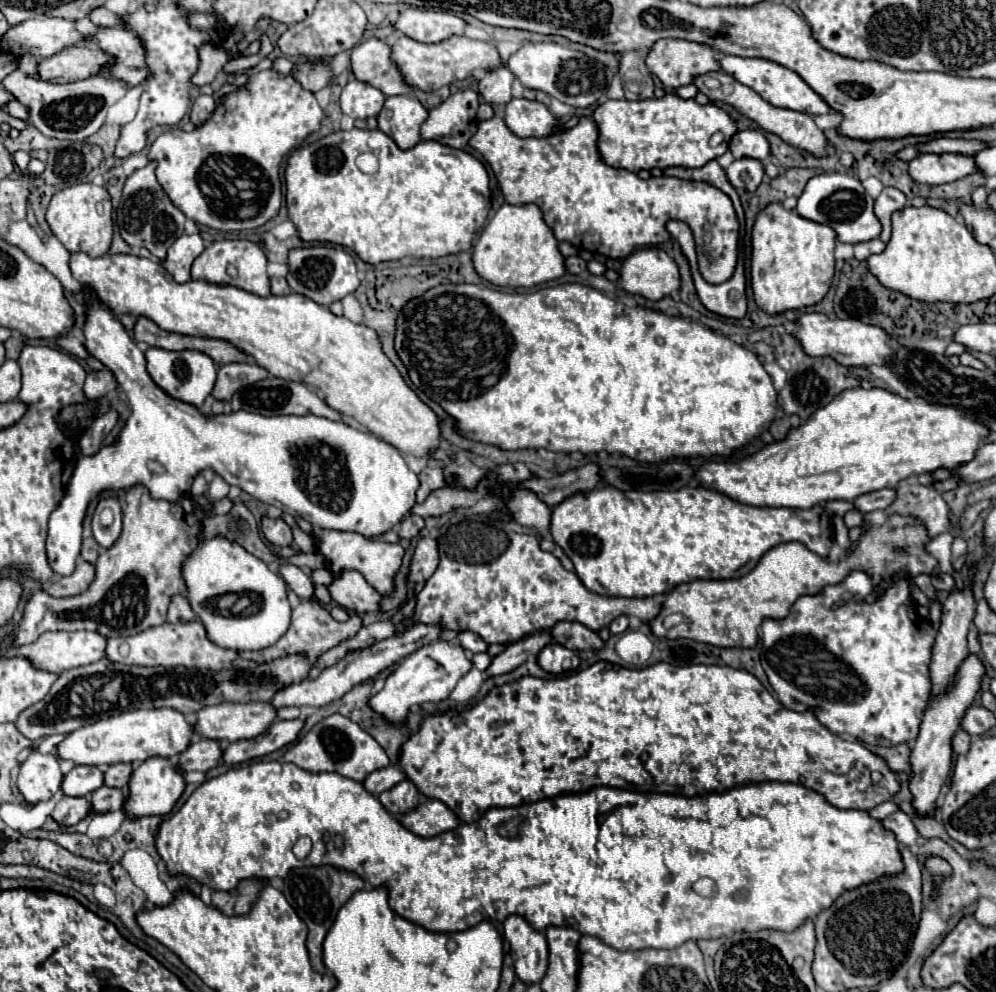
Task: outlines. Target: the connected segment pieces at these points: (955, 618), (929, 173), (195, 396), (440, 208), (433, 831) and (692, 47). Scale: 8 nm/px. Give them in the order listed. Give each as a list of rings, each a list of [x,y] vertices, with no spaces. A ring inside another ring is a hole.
[[[966,587],[964,591],[952,591],[950,597],[944,601],[944,609],[942,609],[942,621],[940,621],[940,629],[932,647],[932,661],[930,661],[930,699],[934,699],[934,695],[938,695],[938,691],[946,691],[946,683],[950,683],[950,679],[954,679],[954,671],[958,671],[958,663],[962,663],[962,659],[966,659],[968,647],[966,647],[966,635],[970,629],[970,623],[974,619],[974,607],[976,601],[972,597],[970,587]]]
[[[924,153],[918,159],[910,161],[910,175],[914,181],[924,185],[942,185],[958,181],[974,171],[980,171],[972,157],[964,155],[936,155]]]
[[[148,349],[146,351],[146,361],[148,361],[148,373],[166,391],[170,397],[190,403],[194,407],[202,407],[206,397],[210,397],[210,391],[214,389],[214,379],[218,377],[218,367],[216,363],[200,353],[200,351],[164,351],[164,349]]]
[[[380,129],[334,131],[316,143],[296,149],[286,165],[286,207],[302,241],[334,243],[354,249],[364,263],[396,261],[402,257],[444,257],[466,251],[478,227],[484,225],[490,211],[490,187],[484,165],[466,151],[450,149],[438,141],[420,141],[416,147],[402,151]],[[370,151],[378,155],[380,169],[372,175],[362,173],[354,159]]]
[[[428,799],[420,803],[416,809],[404,813],[400,817],[400,823],[418,837],[436,837],[440,833],[446,833],[458,827],[460,821],[450,811],[450,807],[446,807],[446,803]]]
[[[660,39],[654,43],[646,57],[648,69],[664,83],[666,89],[676,91],[678,87],[694,83],[698,75],[706,75],[710,71],[722,71],[718,63],[718,51],[714,47],[706,47],[704,43],[690,43],[684,39]]]

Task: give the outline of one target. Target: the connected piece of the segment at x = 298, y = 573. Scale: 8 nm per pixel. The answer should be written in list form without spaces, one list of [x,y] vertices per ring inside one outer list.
[[[292,563],[280,565],[280,575],[282,575],[282,579],[286,581],[286,585],[288,585],[298,597],[310,599],[310,597],[314,595],[314,585],[312,585],[310,577],[308,577],[302,569],[298,569],[296,565],[292,565]]]

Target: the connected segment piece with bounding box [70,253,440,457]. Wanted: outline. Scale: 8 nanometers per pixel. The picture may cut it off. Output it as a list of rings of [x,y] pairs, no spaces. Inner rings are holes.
[[[74,253],[70,257],[70,269],[74,279],[90,285],[94,295],[102,301],[102,305],[112,309],[114,315],[122,315],[122,313],[132,313],[136,317],[142,315],[152,319],[158,327],[170,333],[228,341],[234,347],[238,347],[242,353],[246,353],[250,359],[254,359],[256,365],[264,367],[272,377],[294,379],[294,381],[304,381],[306,385],[314,385],[324,393],[324,401],[332,409],[348,417],[354,417],[358,423],[366,425],[372,433],[382,435],[384,441],[388,441],[402,453],[410,453],[414,457],[428,457],[428,451],[438,447],[440,441],[438,417],[404,383],[398,369],[382,353],[376,331],[372,331],[366,325],[356,325],[344,317],[334,317],[328,309],[320,307],[318,303],[298,293],[290,293],[282,297],[276,295],[258,297],[236,287],[214,285],[194,279],[180,285],[156,259],[140,259],[134,255],[102,255],[94,259],[86,253]]]

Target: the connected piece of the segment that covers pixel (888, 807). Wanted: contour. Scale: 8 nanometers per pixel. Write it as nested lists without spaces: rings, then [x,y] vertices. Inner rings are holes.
[[[886,801],[886,803],[880,803],[878,807],[874,807],[874,809],[870,809],[868,811],[868,815],[872,817],[872,819],[884,819],[886,815],[890,815],[890,813],[894,813],[898,807],[892,803],[892,801]]]

